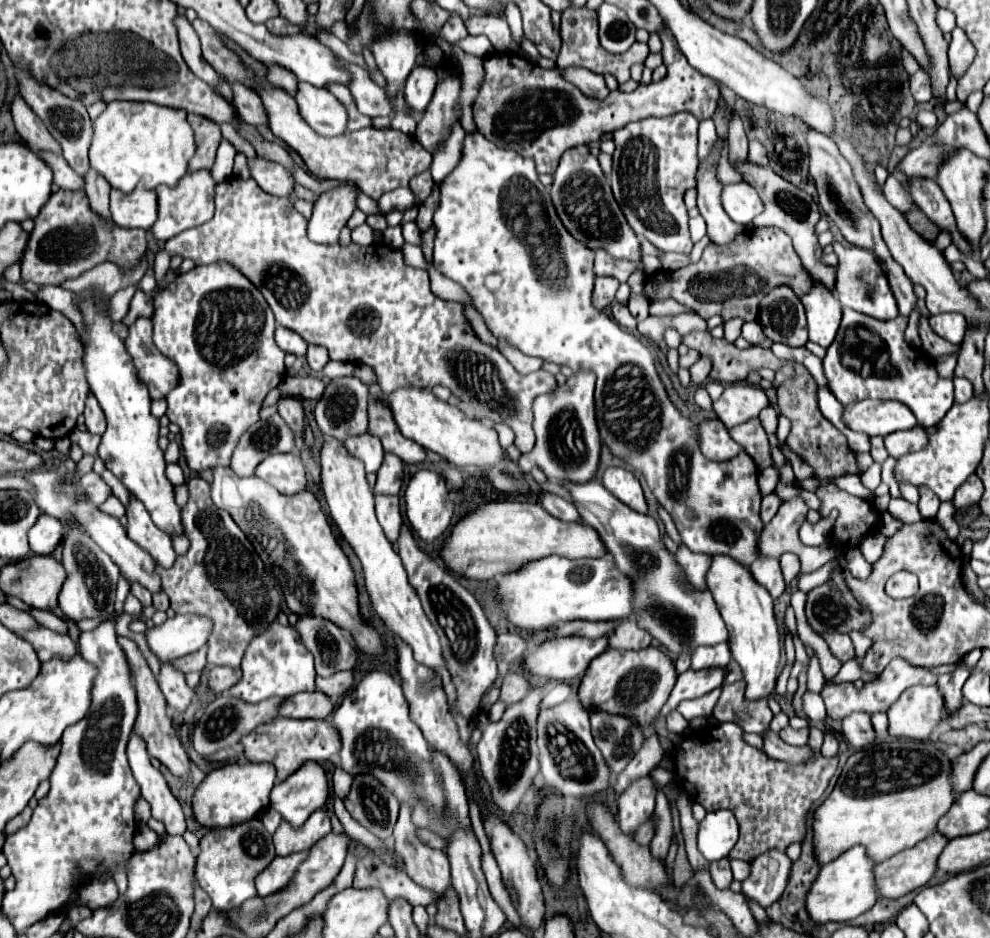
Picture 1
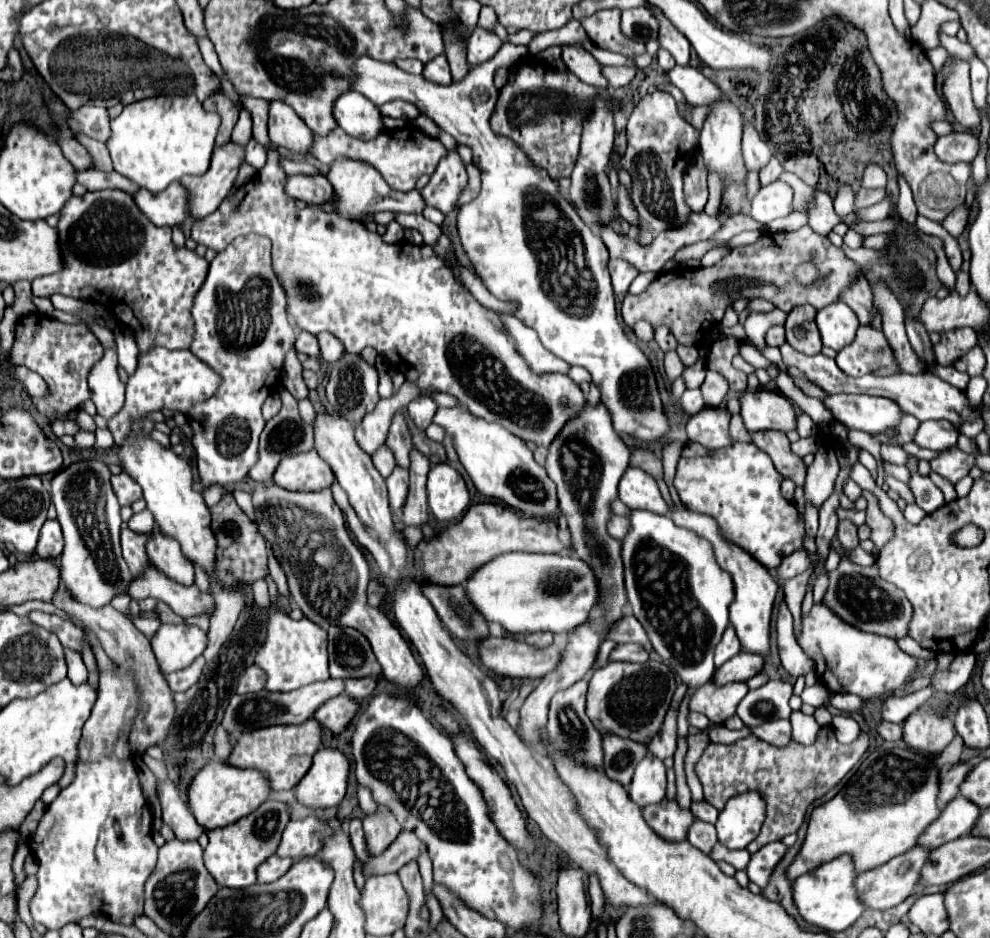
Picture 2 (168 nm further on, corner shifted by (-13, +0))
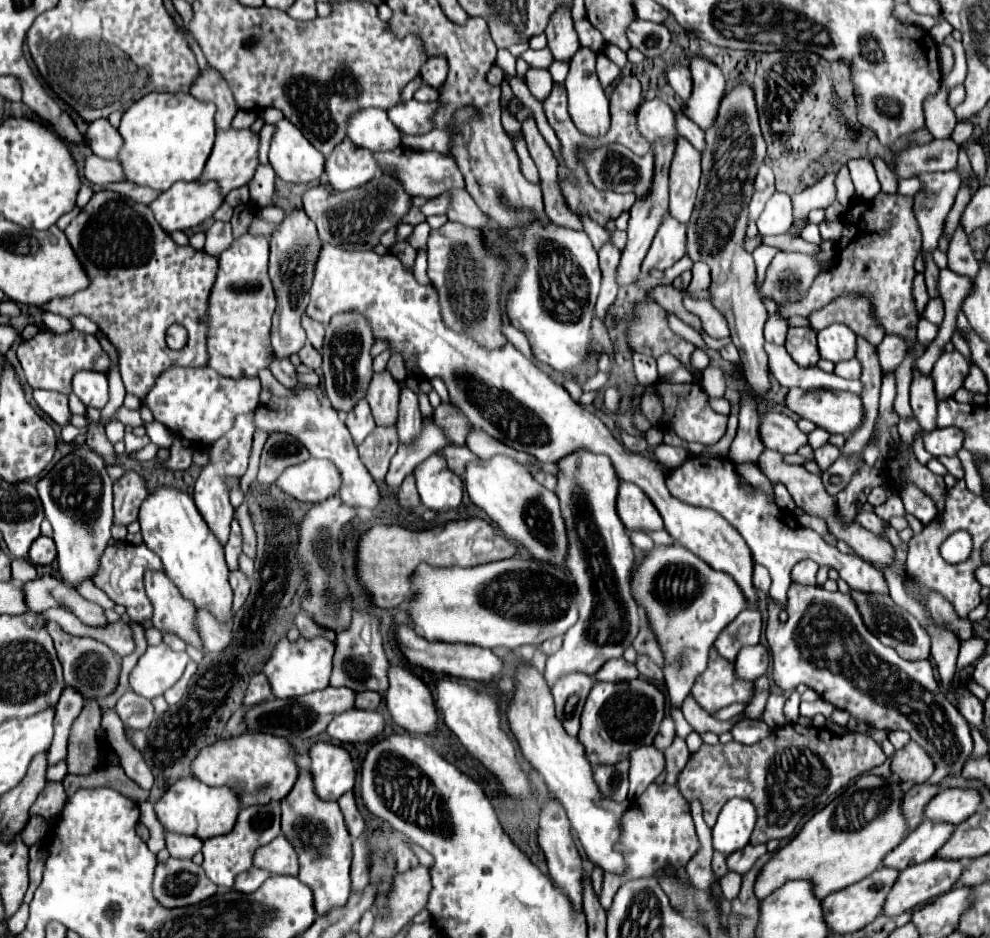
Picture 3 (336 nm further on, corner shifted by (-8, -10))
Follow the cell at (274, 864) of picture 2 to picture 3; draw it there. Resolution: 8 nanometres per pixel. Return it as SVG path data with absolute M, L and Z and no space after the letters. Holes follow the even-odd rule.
M250 868L250 870L246 870L246 872L242 872L242 874L238 874L238 878L234 880L234 890L238 890L238 892L254 892L266 878L268 878L270 874L268 872L264 872L264 870L260 870L260 868Z

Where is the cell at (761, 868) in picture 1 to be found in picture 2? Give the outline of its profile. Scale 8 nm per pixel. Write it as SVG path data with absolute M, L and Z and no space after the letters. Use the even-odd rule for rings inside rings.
M771 842L763 850L753 854L751 862L747 866L749 880L755 882L757 886L765 888L769 884L769 880L771 880L771 874L775 870L775 866L781 862L785 852L787 852L787 846L783 842Z

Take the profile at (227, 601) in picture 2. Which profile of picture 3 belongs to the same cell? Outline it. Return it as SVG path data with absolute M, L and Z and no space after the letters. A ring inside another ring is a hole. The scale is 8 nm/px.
M232 570L230 572L230 586L234 590L234 610L238 610L250 592L250 580L246 578L246 574L242 570Z

